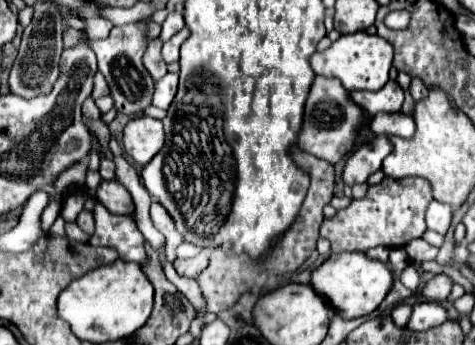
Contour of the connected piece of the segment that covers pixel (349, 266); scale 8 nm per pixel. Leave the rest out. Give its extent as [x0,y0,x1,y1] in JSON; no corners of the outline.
[311,252,393,318]

